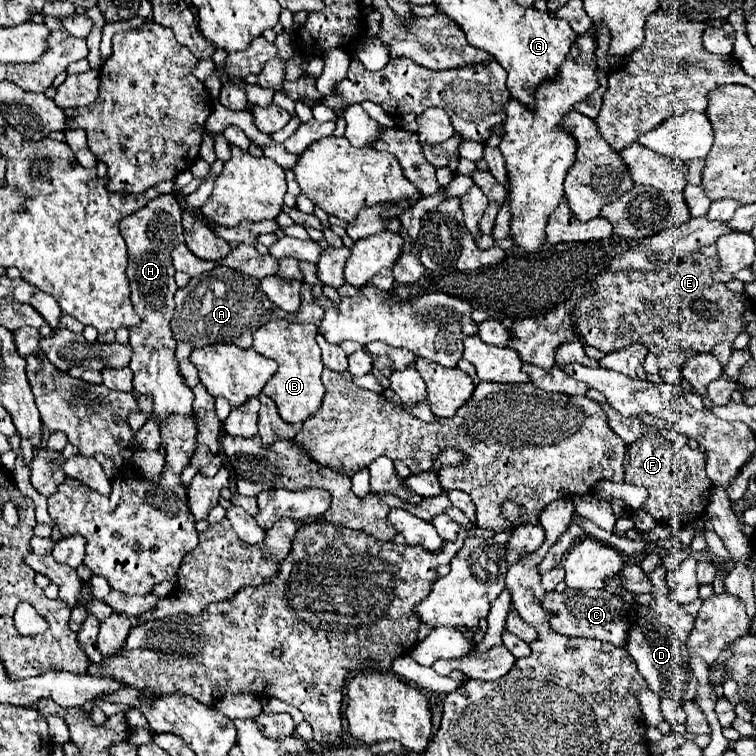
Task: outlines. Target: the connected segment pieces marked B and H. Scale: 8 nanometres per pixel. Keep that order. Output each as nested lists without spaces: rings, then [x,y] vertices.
[[[271,320],[253,334],[253,350],[275,360],[279,366],[275,376],[265,384],[263,392],[277,404],[279,416],[289,424],[307,420],[319,410],[323,402],[325,394],[325,388],[321,384],[323,362],[321,348],[315,342],[315,336],[317,336],[315,324],[293,324],[287,320]]]
[[[165,194],[151,200],[139,212],[125,216],[121,220],[121,236],[127,242],[129,264],[127,278],[131,288],[131,304],[135,312],[141,316],[141,322],[131,330],[129,344],[133,348],[133,358],[129,368],[133,370],[133,388],[141,394],[153,396],[153,416],[161,422],[169,414],[191,414],[193,408],[193,392],[185,386],[183,376],[177,370],[175,360],[175,340],[171,336],[169,320],[175,310],[173,294],[177,290],[175,284],[175,268],[171,264],[171,250],[183,242],[183,226],[181,226],[181,204],[175,194]]]

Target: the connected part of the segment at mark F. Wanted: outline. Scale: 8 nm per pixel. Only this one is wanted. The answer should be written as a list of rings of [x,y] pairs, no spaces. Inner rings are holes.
[[[645,426],[643,436],[627,446],[623,460],[623,480],[627,484],[647,488],[649,496],[641,510],[645,510],[657,524],[669,526],[671,530],[679,530],[681,526],[699,520],[699,517],[704,516],[705,520],[707,496],[711,490],[705,460],[707,458],[703,456],[703,448],[691,450],[687,444],[680,447],[677,443],[672,443],[672,448],[669,448],[669,442],[659,434],[657,428]]]

